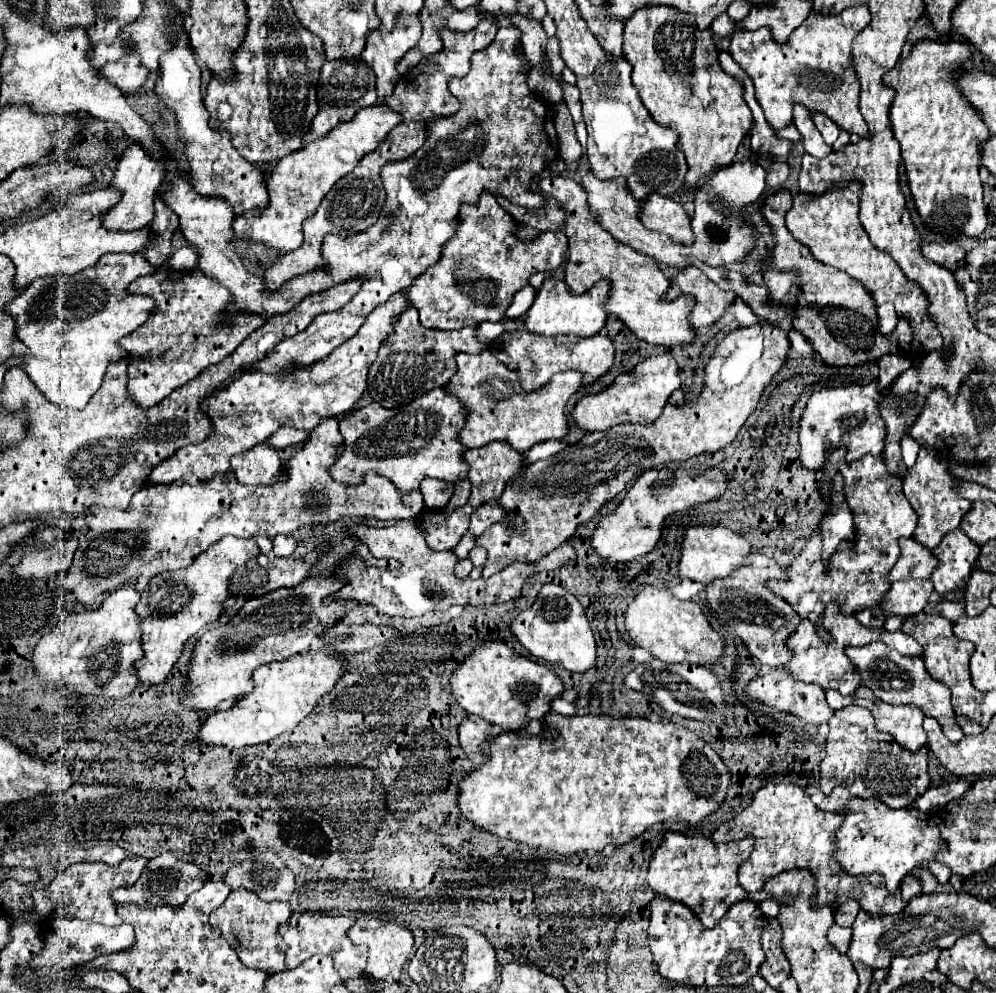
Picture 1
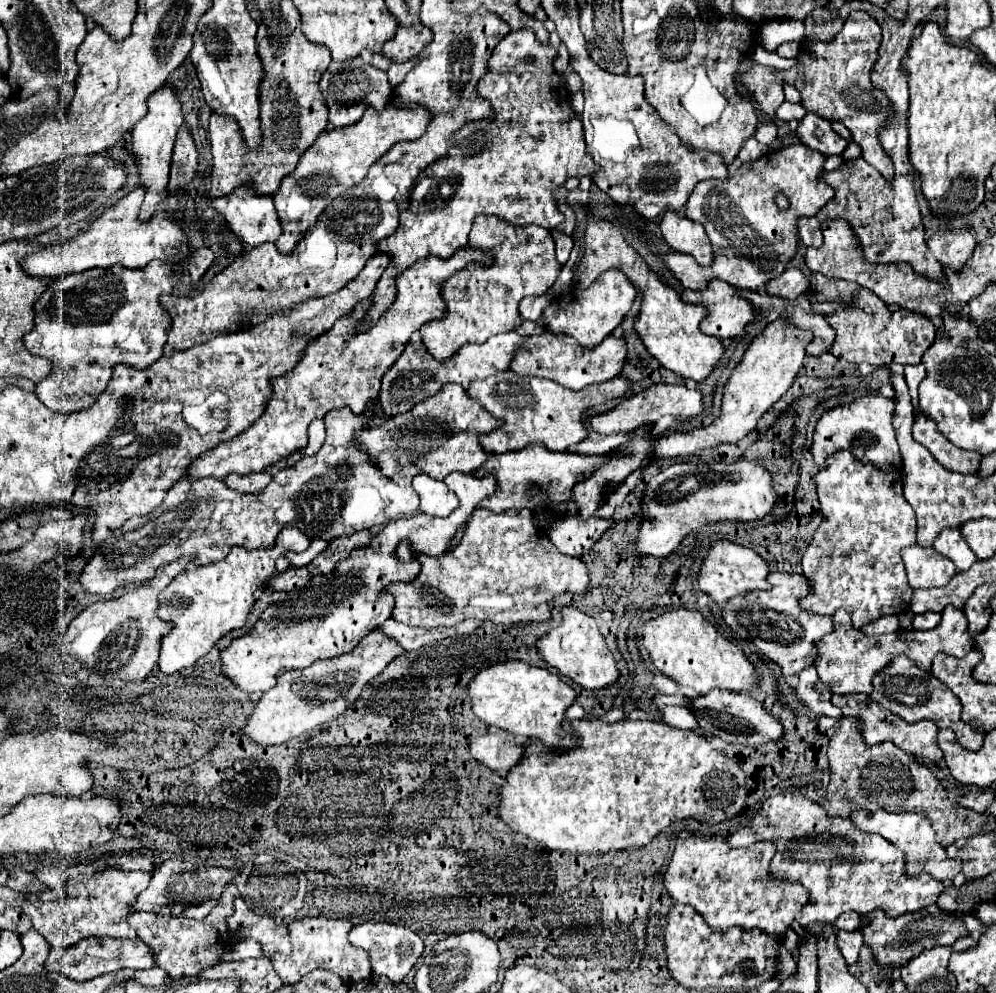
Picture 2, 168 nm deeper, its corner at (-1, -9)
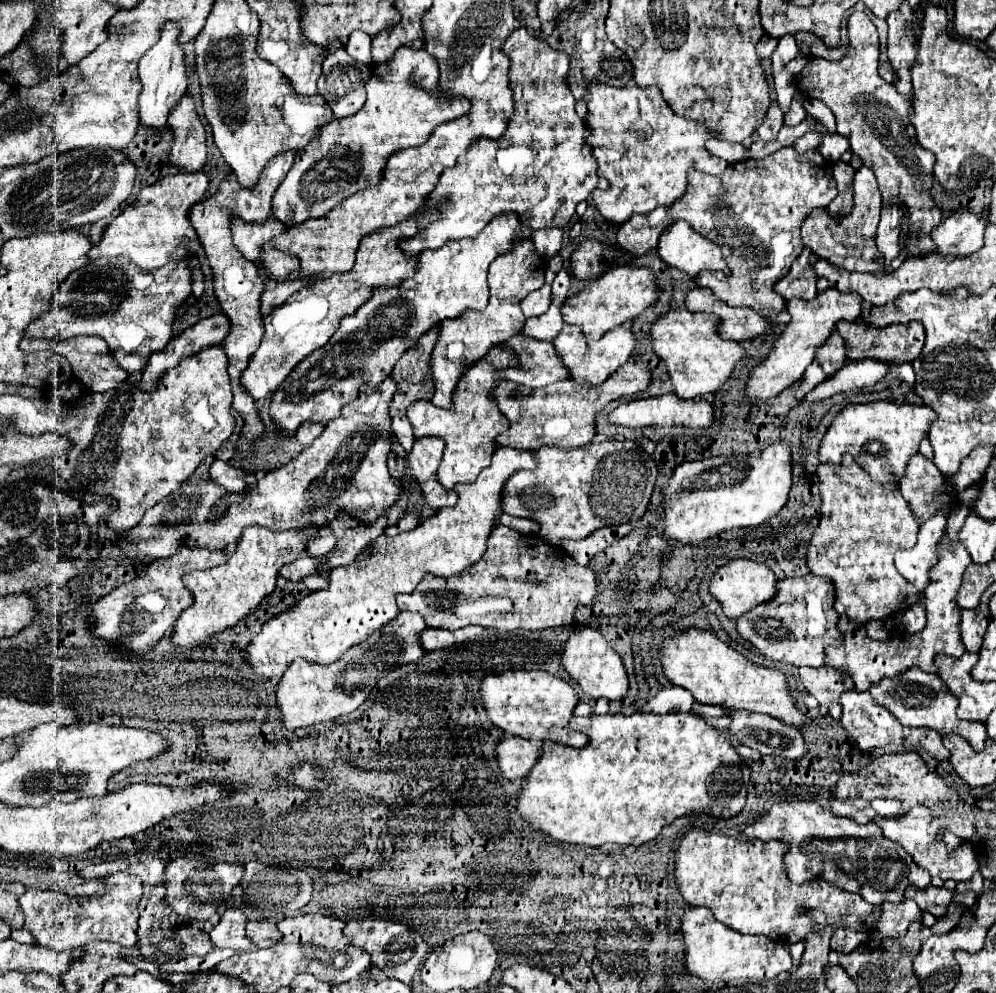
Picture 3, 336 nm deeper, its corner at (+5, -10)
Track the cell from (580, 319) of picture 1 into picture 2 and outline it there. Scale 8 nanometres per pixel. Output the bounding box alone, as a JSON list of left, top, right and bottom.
[543,269,637,347]

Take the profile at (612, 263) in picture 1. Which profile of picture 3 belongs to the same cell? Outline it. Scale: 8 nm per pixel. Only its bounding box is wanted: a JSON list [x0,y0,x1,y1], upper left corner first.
[651,308,743,398]

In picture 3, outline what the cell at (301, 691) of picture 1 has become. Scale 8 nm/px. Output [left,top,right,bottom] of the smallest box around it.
[277,612,425,730]

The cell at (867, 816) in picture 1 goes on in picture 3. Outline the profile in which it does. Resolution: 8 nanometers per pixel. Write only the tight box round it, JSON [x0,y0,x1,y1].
[873,806,979,880]

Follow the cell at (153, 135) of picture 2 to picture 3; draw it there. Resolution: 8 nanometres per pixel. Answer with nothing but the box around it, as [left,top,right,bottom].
[139,22,187,136]

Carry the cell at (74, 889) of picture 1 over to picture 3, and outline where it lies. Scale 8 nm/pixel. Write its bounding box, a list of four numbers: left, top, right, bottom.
[19,872,141,950]

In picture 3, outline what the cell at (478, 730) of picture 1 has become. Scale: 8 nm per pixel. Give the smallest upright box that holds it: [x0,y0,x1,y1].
[495,736,541,780]

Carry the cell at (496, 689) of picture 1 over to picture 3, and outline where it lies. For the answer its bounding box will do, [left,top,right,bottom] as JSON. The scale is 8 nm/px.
[481,670,587,748]

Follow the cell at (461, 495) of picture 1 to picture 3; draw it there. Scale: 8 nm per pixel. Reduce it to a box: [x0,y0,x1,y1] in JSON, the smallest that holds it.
[247,448,535,678]

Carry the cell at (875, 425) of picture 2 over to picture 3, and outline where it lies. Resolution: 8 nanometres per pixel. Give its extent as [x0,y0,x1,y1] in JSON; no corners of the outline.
[819,400,935,482]

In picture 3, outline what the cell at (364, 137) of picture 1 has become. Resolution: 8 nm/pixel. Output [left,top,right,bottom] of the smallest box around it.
[273,48,469,228]

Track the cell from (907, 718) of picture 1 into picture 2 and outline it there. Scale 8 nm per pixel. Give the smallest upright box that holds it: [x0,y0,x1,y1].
[833,693,943,761]

